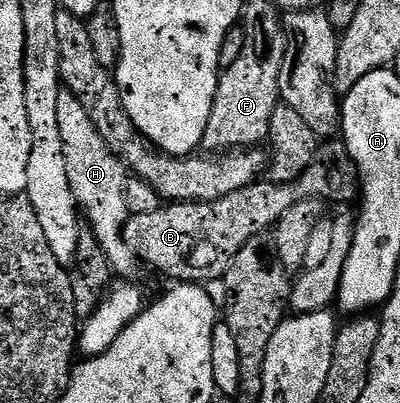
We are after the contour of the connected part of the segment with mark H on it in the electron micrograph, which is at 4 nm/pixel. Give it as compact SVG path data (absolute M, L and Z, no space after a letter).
M62 91L59 95L59 123L63 135L63 155L67 155L67 179L71 179L71 191L83 210L88 228L98 237L112 272L117 275L129 273L139 265L137 256L125 241L125 224L131 216L125 192L131 174L120 157L109 150L91 115L87 115L83 103L79 103L71 92Z

